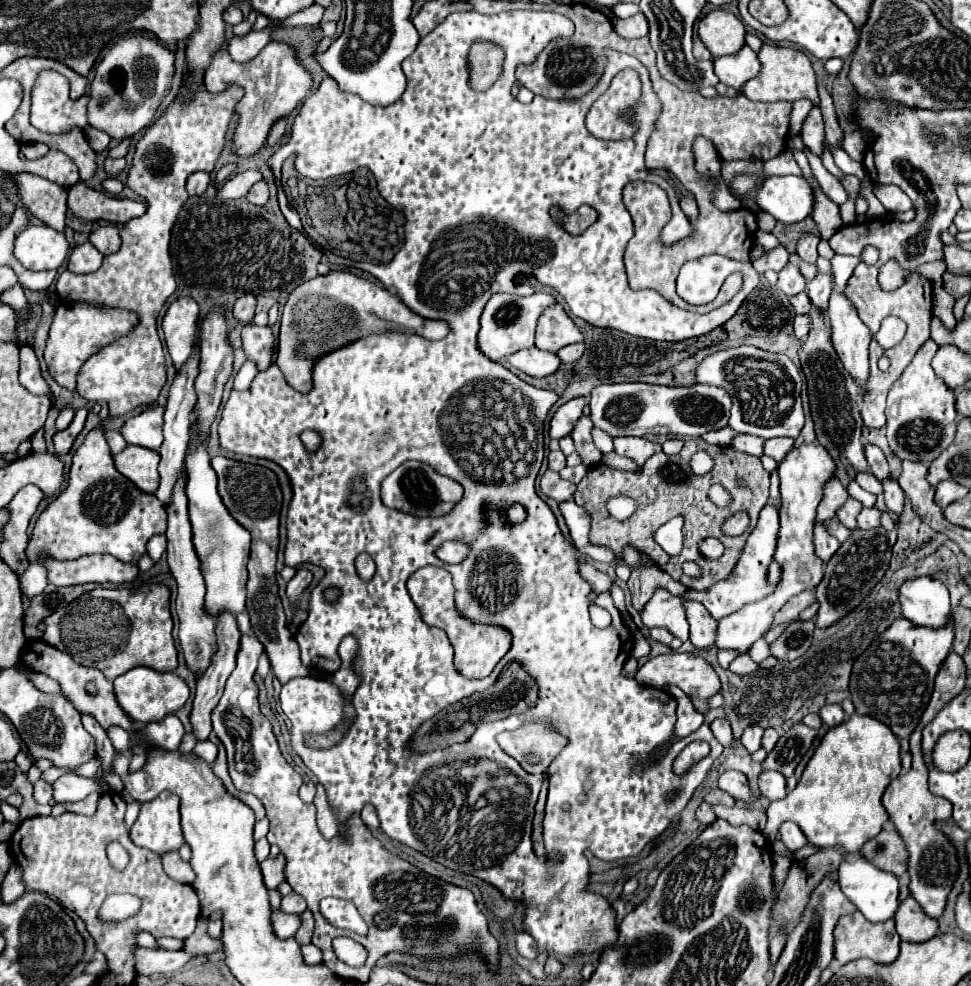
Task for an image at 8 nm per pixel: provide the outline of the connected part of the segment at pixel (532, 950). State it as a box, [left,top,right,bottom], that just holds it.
[517,932,539,960]

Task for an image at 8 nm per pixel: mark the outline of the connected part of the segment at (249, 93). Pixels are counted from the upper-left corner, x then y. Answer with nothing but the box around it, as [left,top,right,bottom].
[205,42,313,156]

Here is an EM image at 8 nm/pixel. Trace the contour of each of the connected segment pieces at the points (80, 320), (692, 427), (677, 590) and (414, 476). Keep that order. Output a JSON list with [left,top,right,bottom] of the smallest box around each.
[[45,304,137,390],[589,384,731,436],[625,550,688,612],[381,462,463,516]]

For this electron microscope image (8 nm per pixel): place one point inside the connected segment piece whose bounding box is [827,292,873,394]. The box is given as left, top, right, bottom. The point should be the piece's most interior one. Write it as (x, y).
(851, 338)

